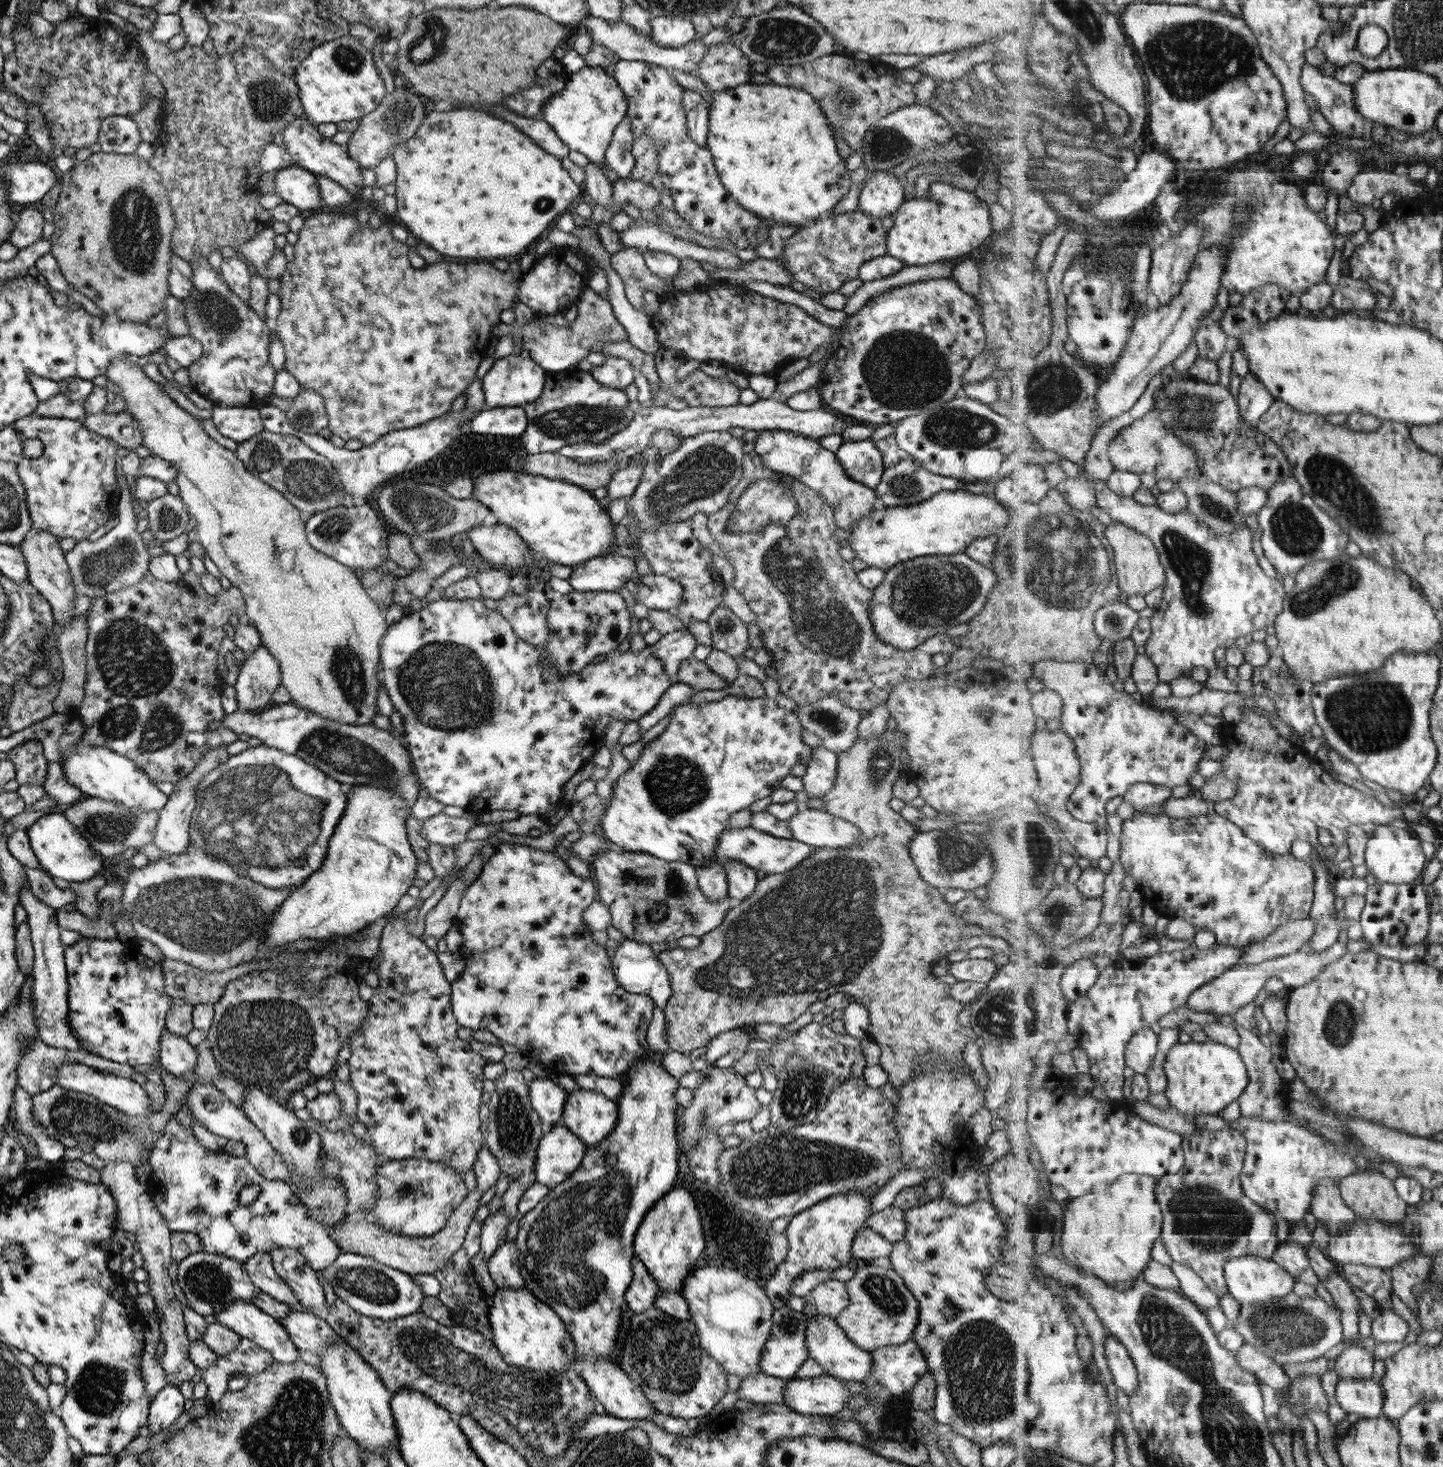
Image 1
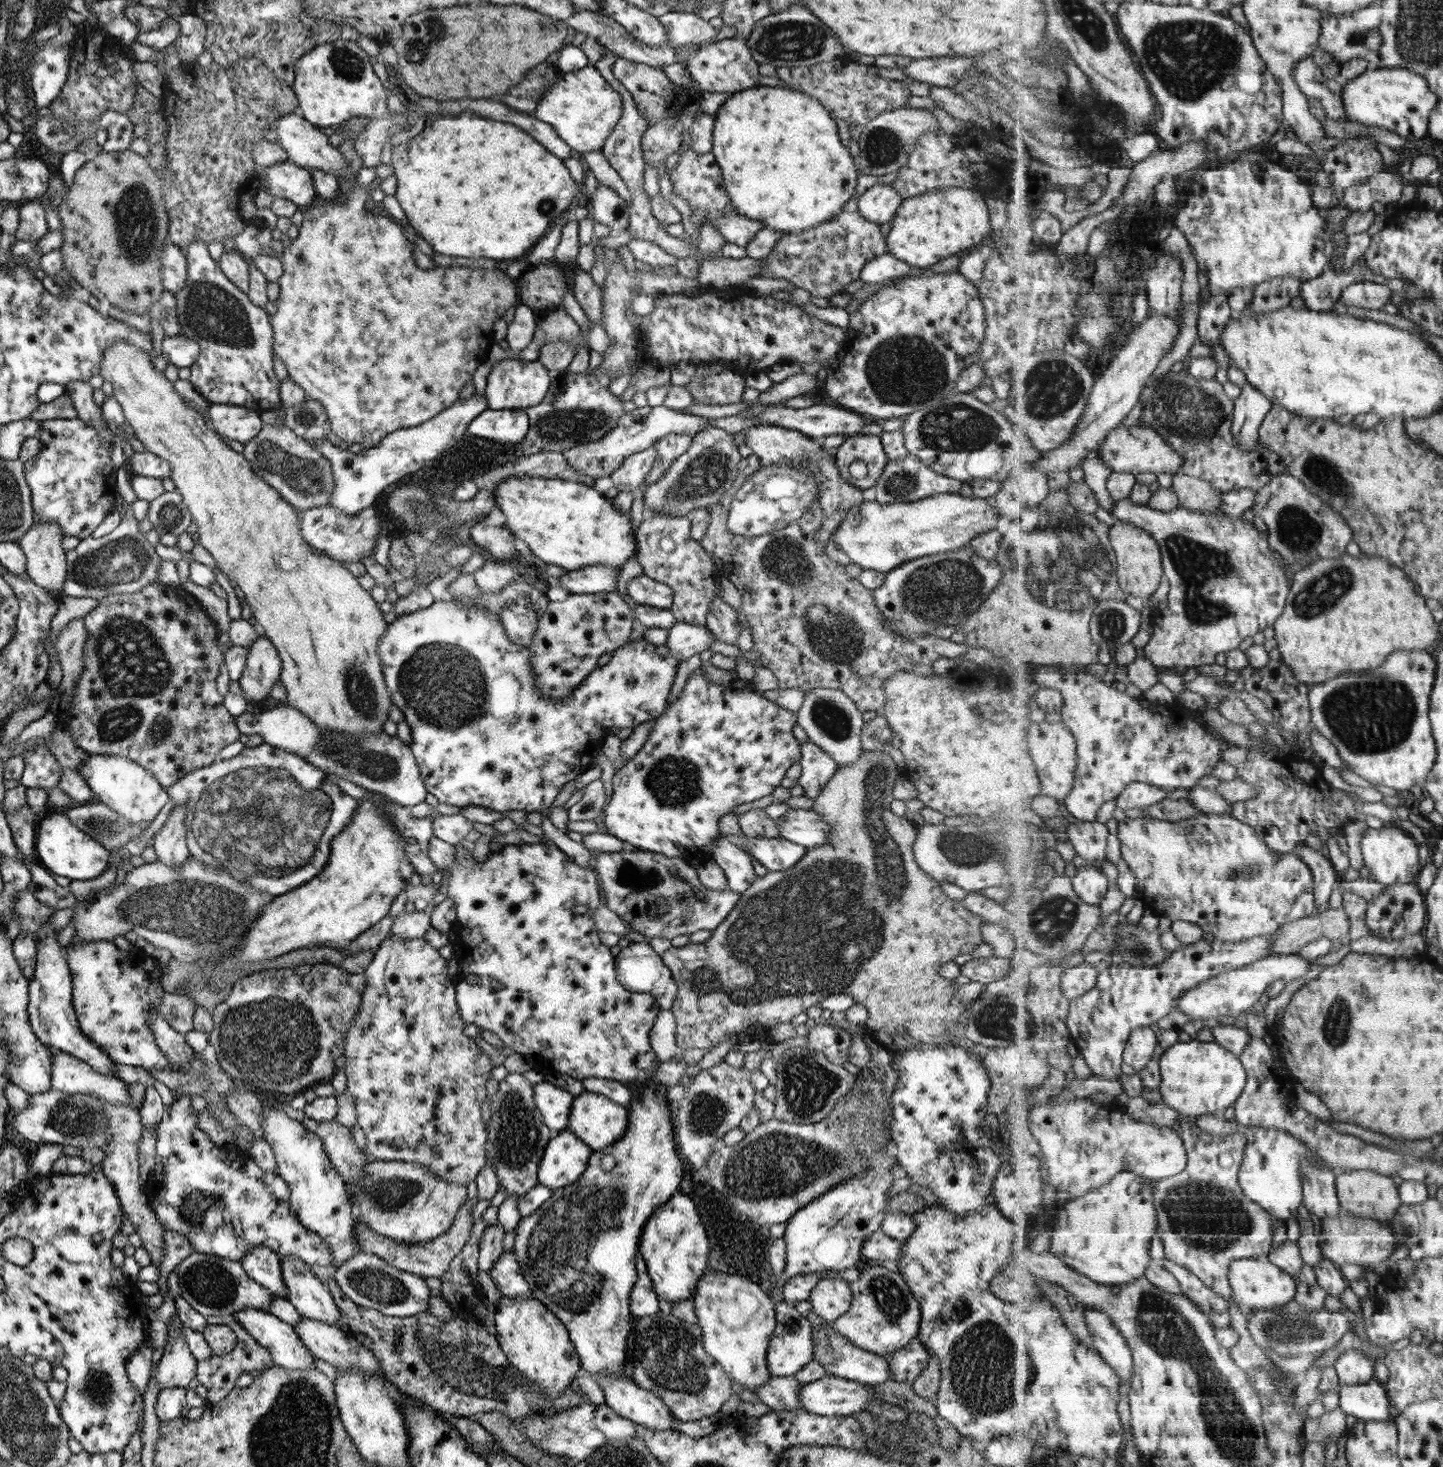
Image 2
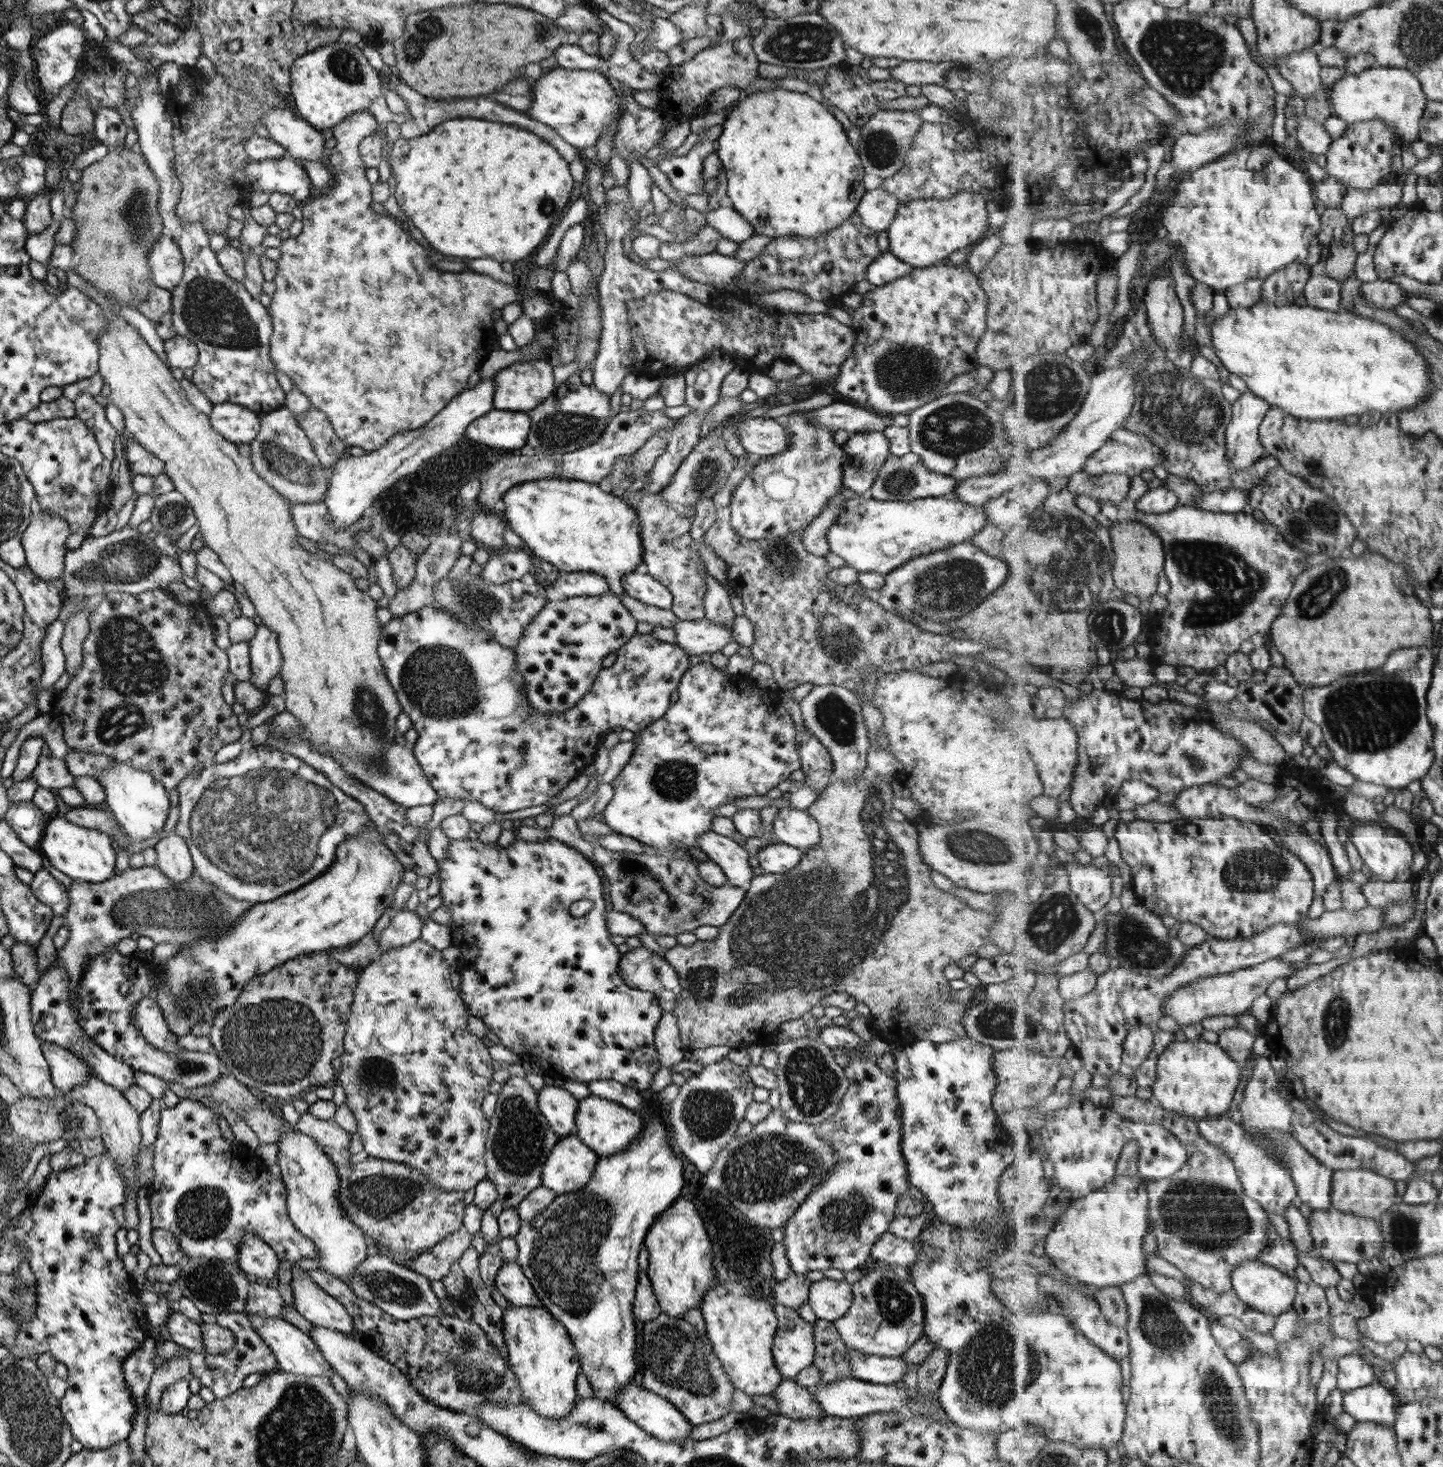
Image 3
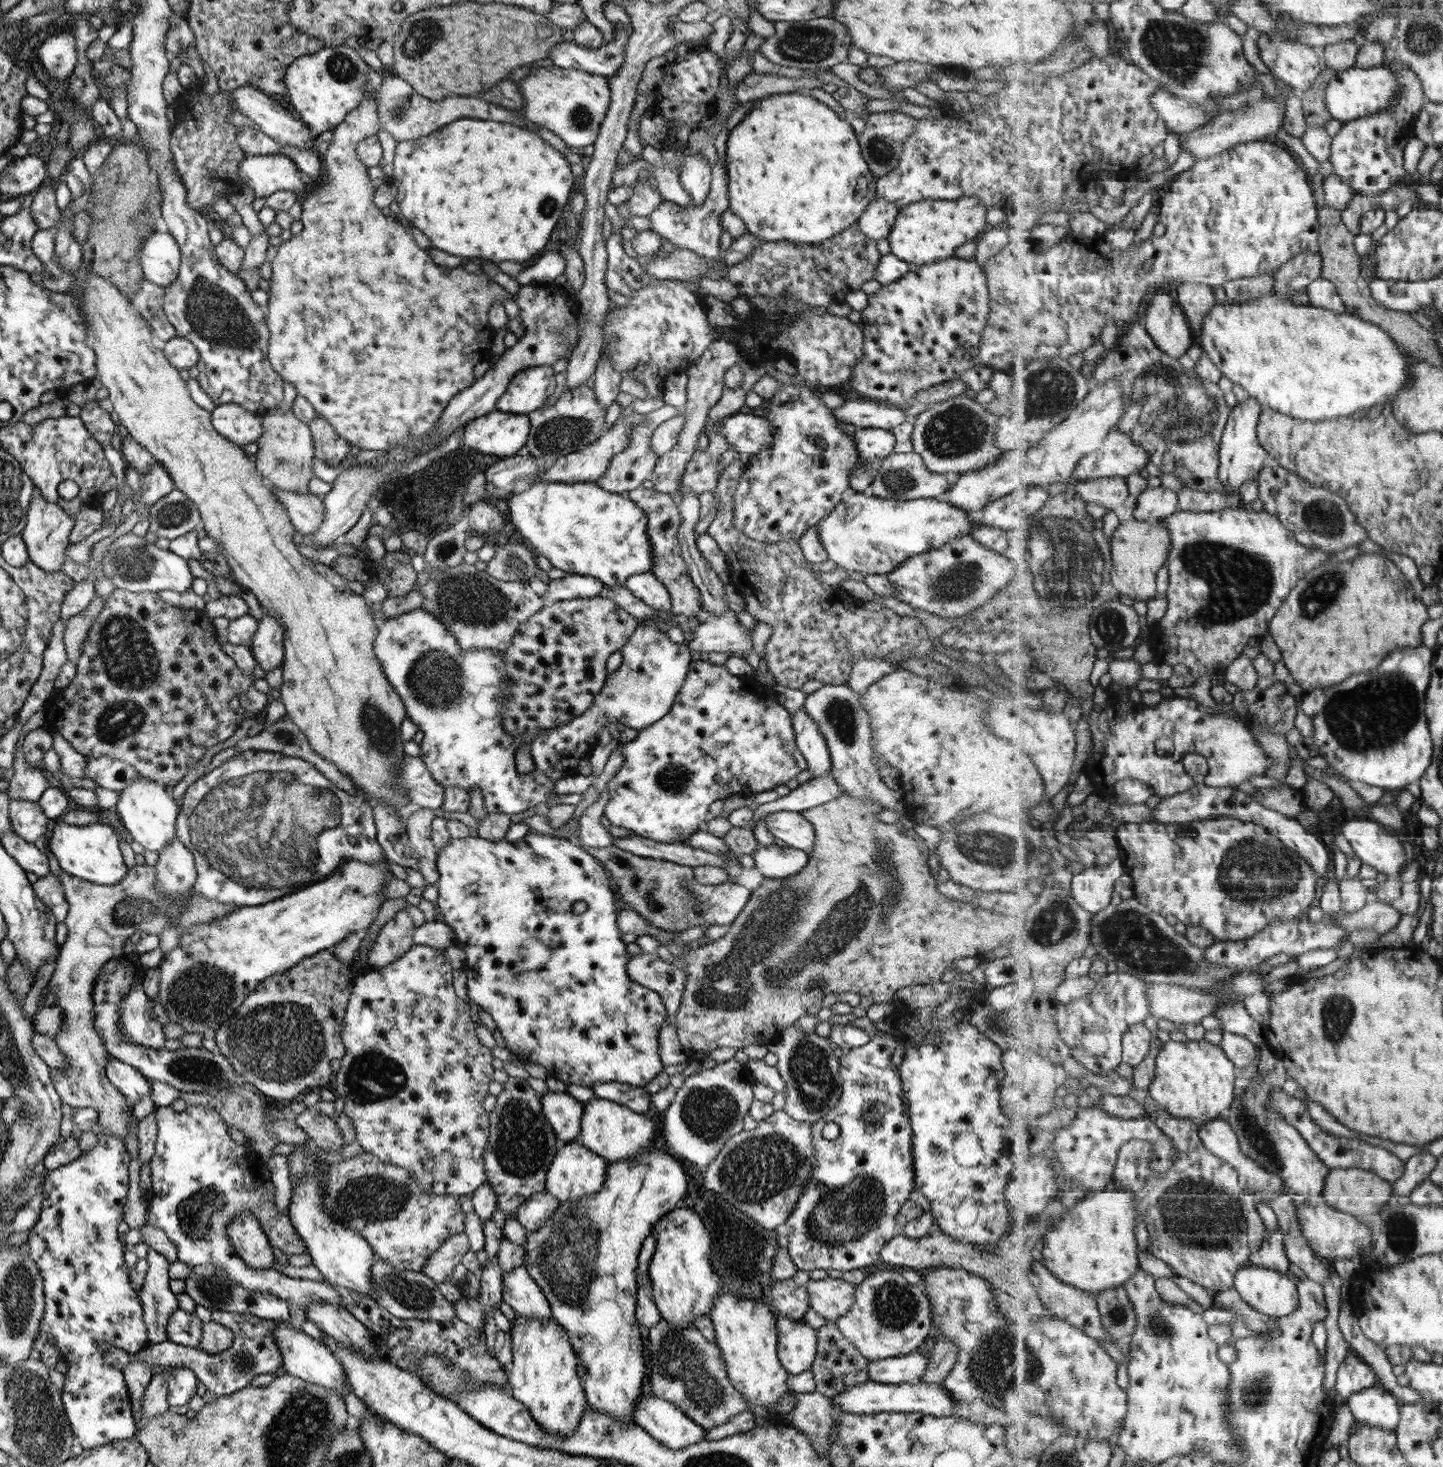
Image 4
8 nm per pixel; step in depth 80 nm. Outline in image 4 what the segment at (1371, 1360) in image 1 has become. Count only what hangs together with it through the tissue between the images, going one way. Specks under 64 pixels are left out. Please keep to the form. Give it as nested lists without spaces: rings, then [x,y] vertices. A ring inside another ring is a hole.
[[[1354,1353],[1349,1354],[1339,1368],[1336,1387],[1343,1399],[1377,1384],[1379,1380],[1376,1372]]]

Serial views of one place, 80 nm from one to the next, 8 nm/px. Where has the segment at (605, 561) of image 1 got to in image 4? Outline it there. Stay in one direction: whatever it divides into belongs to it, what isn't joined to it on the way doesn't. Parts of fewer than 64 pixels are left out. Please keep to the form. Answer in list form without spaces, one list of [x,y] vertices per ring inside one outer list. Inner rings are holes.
[[[565,574],[559,579],[547,581],[543,596],[545,604],[559,600],[575,600],[575,598],[593,598],[602,594],[605,586],[593,577]]]

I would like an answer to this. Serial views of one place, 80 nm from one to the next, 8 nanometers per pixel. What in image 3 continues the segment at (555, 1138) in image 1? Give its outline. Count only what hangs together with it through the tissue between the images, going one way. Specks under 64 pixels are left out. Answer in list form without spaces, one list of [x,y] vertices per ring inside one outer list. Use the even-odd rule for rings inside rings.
[[[575,1134],[567,1135],[565,1138],[558,1138],[555,1146],[551,1148],[545,1164],[541,1169],[541,1186],[552,1190],[555,1194],[563,1194],[579,1190],[589,1179],[594,1169],[598,1156],[587,1146],[584,1146]]]

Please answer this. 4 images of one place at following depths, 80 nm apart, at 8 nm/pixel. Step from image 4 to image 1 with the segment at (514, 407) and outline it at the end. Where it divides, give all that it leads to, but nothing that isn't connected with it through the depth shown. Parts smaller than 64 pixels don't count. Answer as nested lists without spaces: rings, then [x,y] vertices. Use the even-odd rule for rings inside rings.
[[[503,352],[503,356],[494,360],[480,380],[485,404],[483,411],[511,406],[524,407],[527,402],[535,402],[541,394],[545,375],[546,372],[529,357]]]

